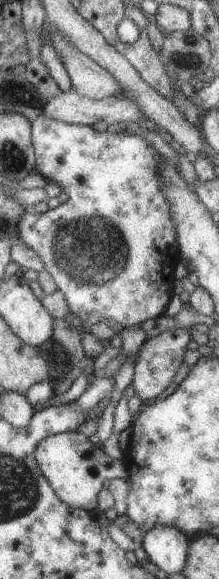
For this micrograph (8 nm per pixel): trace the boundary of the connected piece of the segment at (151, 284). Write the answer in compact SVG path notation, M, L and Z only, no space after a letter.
M40 115L38 119L33 121L33 141L37 155L36 171L44 176L50 183L58 183L69 196L66 202L59 205L57 208L48 210L46 213L40 215L32 208L26 210L20 219L20 239L24 244L28 244L38 255L45 261L46 270L50 275L54 276L56 283L60 290L62 290L71 307L71 311L84 323L86 326L96 325L100 321L108 321L111 319L119 323L122 328L129 328L138 323L150 319L150 317L162 316L170 293L172 293L172 269L174 265L180 261L180 252L177 244L177 231L174 231L174 223L170 219L170 205L162 195L162 183L160 183L160 154L158 154L150 143L146 143L146 139L138 135L129 135L128 132L122 131L118 133L108 133L96 131L89 125L69 124L64 121L58 121L54 117L48 115Z

